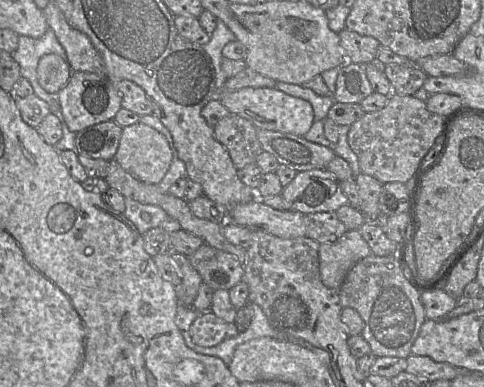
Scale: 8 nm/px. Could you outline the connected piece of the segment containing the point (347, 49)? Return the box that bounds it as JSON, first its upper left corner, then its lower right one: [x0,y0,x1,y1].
[338,29,381,65]

